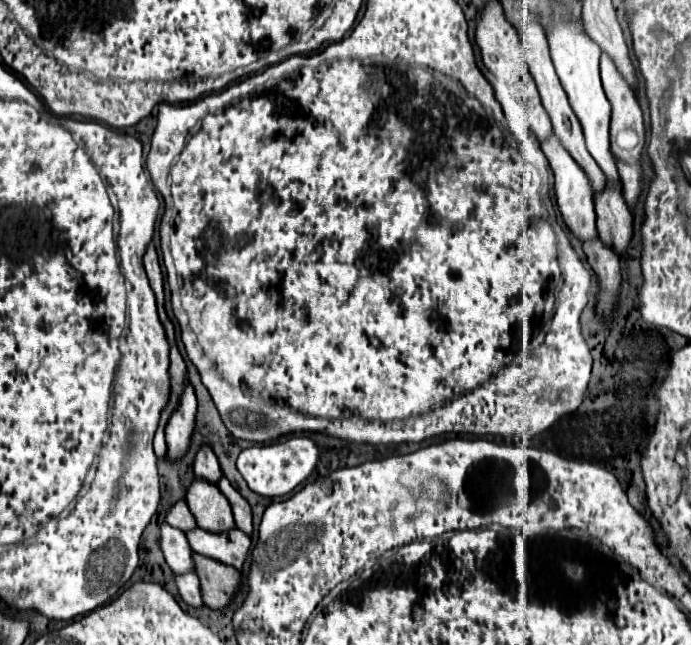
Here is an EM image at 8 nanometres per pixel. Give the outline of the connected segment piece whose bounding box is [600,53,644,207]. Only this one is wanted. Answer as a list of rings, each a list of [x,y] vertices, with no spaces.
[[[602,53],[600,57],[600,75],[602,75],[602,85],[608,101],[612,103],[612,121],[610,121],[610,147],[612,155],[616,159],[618,175],[624,185],[624,199],[632,207],[638,201],[638,195],[642,191],[642,167],[640,167],[640,153],[644,147],[644,121],[642,121],[642,109],[636,101],[634,89],[626,83],[622,73],[618,73],[618,67],[614,61],[610,61],[608,53]]]

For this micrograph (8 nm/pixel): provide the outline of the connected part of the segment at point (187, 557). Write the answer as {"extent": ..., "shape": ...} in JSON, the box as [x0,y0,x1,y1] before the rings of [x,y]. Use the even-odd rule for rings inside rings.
{"extent":[160,523,194,573],"shape":[[[168,523],[160,525],[160,549],[164,553],[168,567],[174,573],[186,573],[194,569],[192,549],[186,541],[186,535],[178,529],[172,529],[172,525]]]}

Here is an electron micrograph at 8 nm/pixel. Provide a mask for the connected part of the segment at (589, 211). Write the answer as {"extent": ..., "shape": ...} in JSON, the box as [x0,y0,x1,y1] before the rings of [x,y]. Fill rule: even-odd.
{"extent":[540,133,596,239],"shape":[[[550,133],[542,143],[540,143],[542,153],[546,155],[552,173],[554,173],[554,191],[556,191],[556,201],[560,207],[560,213],[564,217],[564,223],[570,227],[570,231],[580,239],[590,239],[596,235],[596,213],[594,213],[594,191],[590,189],[590,181],[586,173],[582,173],[580,165],[570,159],[570,153],[562,149],[562,143],[554,133]]]}

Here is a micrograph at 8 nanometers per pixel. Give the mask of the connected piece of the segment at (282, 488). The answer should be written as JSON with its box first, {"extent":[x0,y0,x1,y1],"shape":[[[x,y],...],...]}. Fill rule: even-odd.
{"extent":[238,437,320,497],"shape":[[[286,437],[270,445],[252,445],[238,455],[238,471],[248,487],[264,497],[282,497],[306,481],[320,463],[320,447],[308,437]]]}

